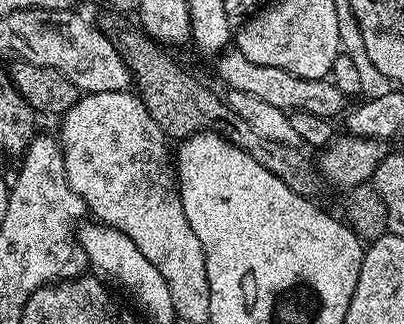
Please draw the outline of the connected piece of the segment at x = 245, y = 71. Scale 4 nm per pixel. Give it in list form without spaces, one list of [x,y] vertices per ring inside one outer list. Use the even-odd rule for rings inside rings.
[[[230,49],[223,52],[218,63],[218,73],[221,79],[227,83],[226,87],[231,90],[253,93],[284,112],[296,112],[298,110],[308,111],[312,115],[327,117],[329,119],[341,116],[346,109],[346,96],[337,85],[329,78],[302,79],[301,76],[291,75],[280,67],[263,66],[251,61],[242,55],[237,49]]]

